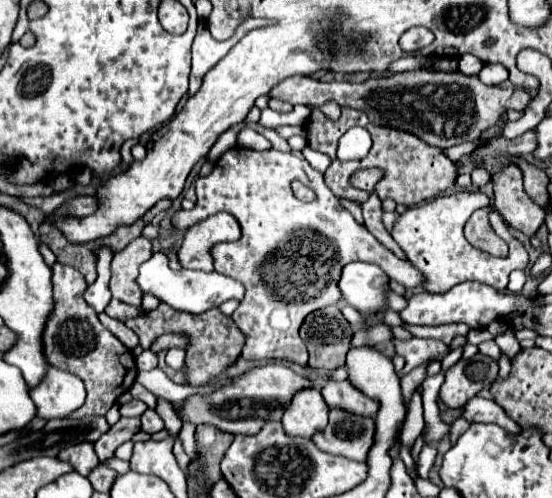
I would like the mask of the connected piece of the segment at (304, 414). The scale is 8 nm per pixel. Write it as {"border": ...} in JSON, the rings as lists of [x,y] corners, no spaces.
{"border":[[[304,389],[294,395],[290,407],[282,417],[284,431],[292,437],[312,439],[314,433],[326,427],[328,405],[318,389]]]}

